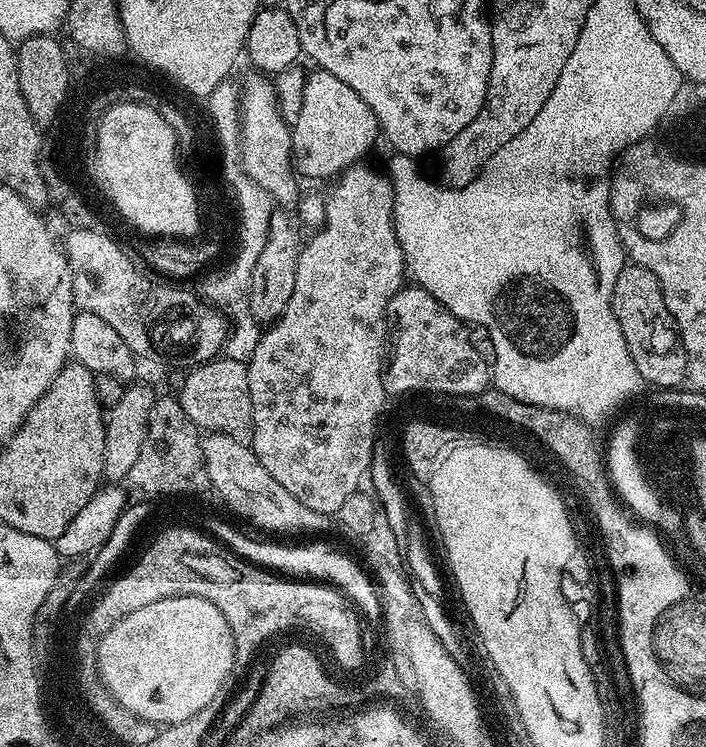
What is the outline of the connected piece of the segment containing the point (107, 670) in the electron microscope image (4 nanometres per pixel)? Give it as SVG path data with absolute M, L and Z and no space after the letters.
M197 596L150 602L144 612L130 614L122 621L100 648L104 680L132 712L176 723L198 714L214 694L224 692L224 679L236 663L236 643L222 610Z

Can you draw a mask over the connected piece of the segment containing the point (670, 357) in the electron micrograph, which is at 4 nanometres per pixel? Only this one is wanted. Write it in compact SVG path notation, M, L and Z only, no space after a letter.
M628 262L622 274L618 274L618 282L614 282L612 295L614 318L618 318L618 326L622 326L622 338L626 338L626 346L630 350L630 358L634 358L634 366L638 370L641 381L645 385L653 384L656 390L679 389L688 379L688 355L680 341L678 322L670 314L666 306L666 298L662 294L662 286L650 270Z

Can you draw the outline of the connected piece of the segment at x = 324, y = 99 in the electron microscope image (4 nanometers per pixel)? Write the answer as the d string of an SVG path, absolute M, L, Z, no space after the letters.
M312 70L305 75L304 89L302 90L302 106L298 110L298 118L293 122L292 133L292 163L295 171L301 177L309 176L312 180L328 180L339 177L341 172L348 171L349 168L357 167L360 160L376 144L376 136L381 135L378 118L374 118L374 110L346 86L339 78L334 78L334 74Z

